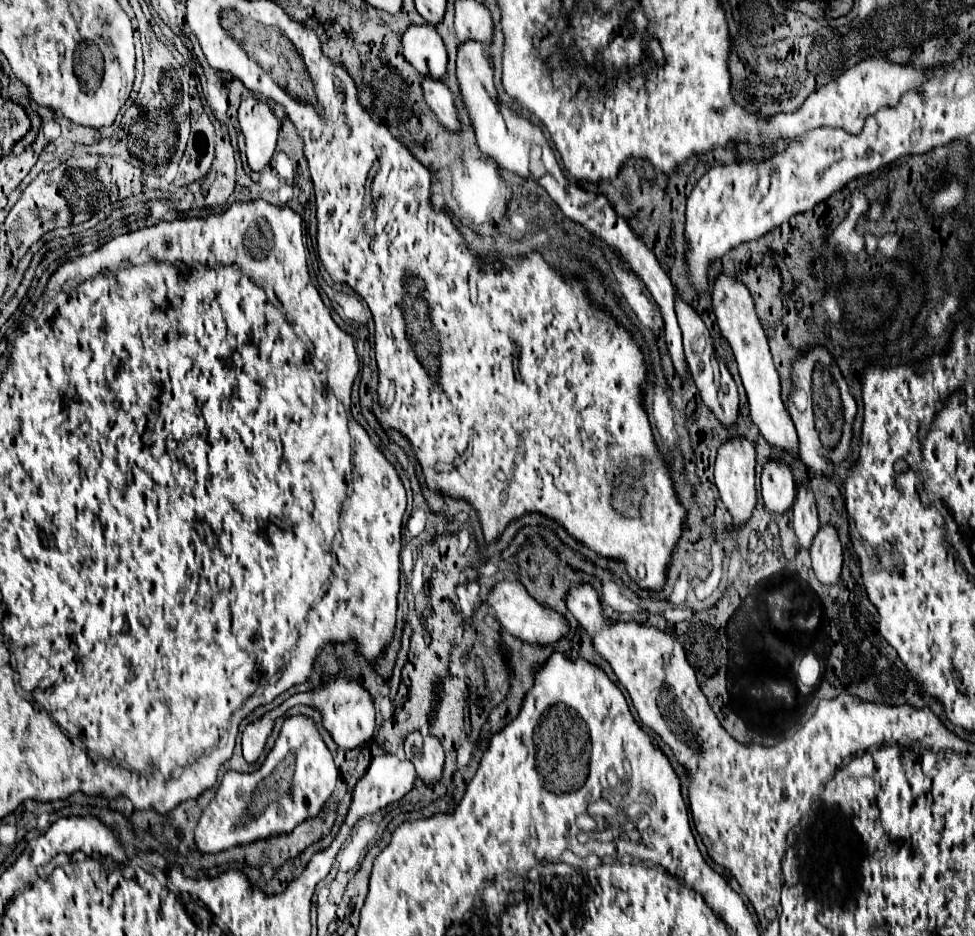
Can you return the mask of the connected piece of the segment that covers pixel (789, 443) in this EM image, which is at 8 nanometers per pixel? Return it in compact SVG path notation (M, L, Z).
M721 273L715 277L711 285L711 307L717 317L717 325L721 329L721 335L727 339L727 343L733 349L735 361L739 365L739 375L745 385L745 393L751 407L751 419L759 427L761 435L777 449L789 451L791 455L799 455L799 443L795 425L785 409L785 403L781 399L781 387L779 387L779 375L775 371L767 337L763 333L763 327L759 323L753 297L747 289L747 285L727 273Z

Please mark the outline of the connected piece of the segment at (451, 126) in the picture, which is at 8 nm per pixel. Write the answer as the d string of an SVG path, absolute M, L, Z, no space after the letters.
M423 77L423 93L431 111L439 117L439 121L453 133L461 129L461 117L457 113L457 105L453 101L451 91L443 81L435 81L431 77Z

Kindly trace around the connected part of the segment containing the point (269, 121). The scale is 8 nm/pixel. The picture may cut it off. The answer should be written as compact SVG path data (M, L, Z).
M247 97L239 107L239 125L245 137L245 155L249 169L261 171L269 165L275 153L279 121L265 101Z

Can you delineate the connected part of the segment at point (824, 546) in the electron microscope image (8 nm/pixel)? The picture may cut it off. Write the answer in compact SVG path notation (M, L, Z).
M821 525L811 543L811 563L817 579L825 585L833 585L841 577L843 551L833 525Z

